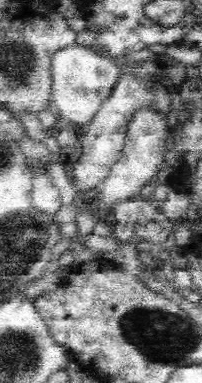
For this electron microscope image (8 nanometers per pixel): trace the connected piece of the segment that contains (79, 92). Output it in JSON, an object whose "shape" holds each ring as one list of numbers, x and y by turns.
{"shape":[[74,43,54,52,51,61,51,103,59,121,86,126,93,120,99,107,110,97,123,68,91,46]]}

